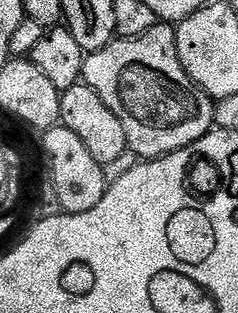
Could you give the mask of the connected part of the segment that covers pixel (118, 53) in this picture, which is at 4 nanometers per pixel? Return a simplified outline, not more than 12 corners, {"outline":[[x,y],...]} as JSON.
{"outline":[[176,31],[113,39],[82,81],[137,158],[214,128],[213,98],[178,59]]}

